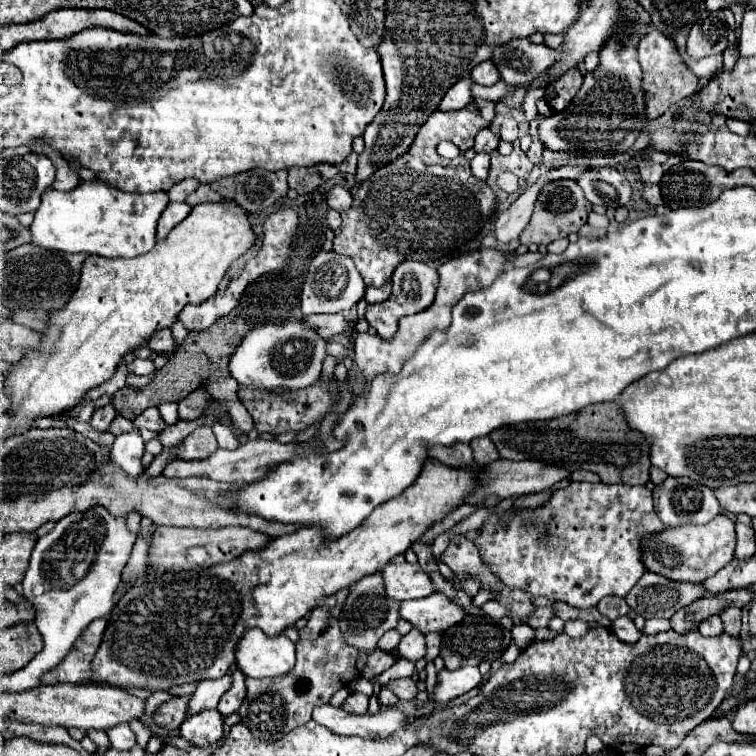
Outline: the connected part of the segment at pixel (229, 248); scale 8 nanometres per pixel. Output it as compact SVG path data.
M223 200L215 204L197 204L193 214L189 214L185 222L177 224L147 254L127 260L89 256L81 266L81 280L77 290L71 294L67 304L61 310L49 312L51 322L41 332L39 348L27 350L23 360L13 364L9 374L3 378L3 386L11 396L9 424L13 432L23 434L31 430L39 418L59 416L61 412L77 406L89 390L101 386L115 374L125 354L145 346L153 332L171 328L171 324L177 320L177 314L187 304L199 304L213 296L231 262L243 256L253 246L253 242L255 234L249 226L247 214L233 200Z

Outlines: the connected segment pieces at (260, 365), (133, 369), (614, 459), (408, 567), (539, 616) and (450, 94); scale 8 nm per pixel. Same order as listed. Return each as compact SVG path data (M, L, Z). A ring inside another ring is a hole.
M291 320L285 324L265 324L253 328L241 342L241 346L231 356L229 370L233 378L241 386L251 388L267 388L273 390L277 386L287 386L291 390L307 388L319 380L327 340L317 334L315 328L305 326L303 320Z
M135 358L131 364L127 364L127 370L135 376L145 376L145 374L151 374L155 370L155 366L153 366L153 360Z
M601 402L587 406L585 410L579 410L577 414L571 414L565 418L549 420L549 422L529 422L529 424L517 424L517 426L503 426L501 430L495 430L489 434L493 444L497 446L497 452L501 458L509 460L537 460L543 464L559 466L569 472L573 470L589 470L599 474L601 482L605 484L647 484L649 482L649 444L643 440L641 444L641 434L625 426L625 420L621 418L621 408L617 402Z
M389 562L381 570L381 576L387 596L399 602L411 598L425 598L433 592L433 584L429 582L429 576L425 576L425 572L417 564Z
M545 606L545 608L537 608L535 612L533 612L533 616L529 618L529 626L531 628L545 628L545 626L549 626L549 622L551 622L551 618L555 616L555 612L553 612L553 606Z
M463 78L459 82L455 82L447 92L445 96L441 98L439 102L439 110L441 112L451 112L451 110L461 110L465 106L469 106L473 102L471 98L471 80L469 78Z

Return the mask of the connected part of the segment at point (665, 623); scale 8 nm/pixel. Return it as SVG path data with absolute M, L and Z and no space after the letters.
M651 618L645 622L645 634L659 634L659 632L667 632L671 630L671 622L667 618Z

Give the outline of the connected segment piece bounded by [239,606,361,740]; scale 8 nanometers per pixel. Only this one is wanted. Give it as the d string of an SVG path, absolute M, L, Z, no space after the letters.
M317 606L305 628L299 630L297 640L297 664L285 678L247 678L247 698L239 708L241 722L249 726L251 734L259 740L279 740L295 726L311 720L311 712L317 706L329 702L329 698L349 680L359 676L357 658L359 650L347 646L341 638L337 618L327 614L325 606Z

